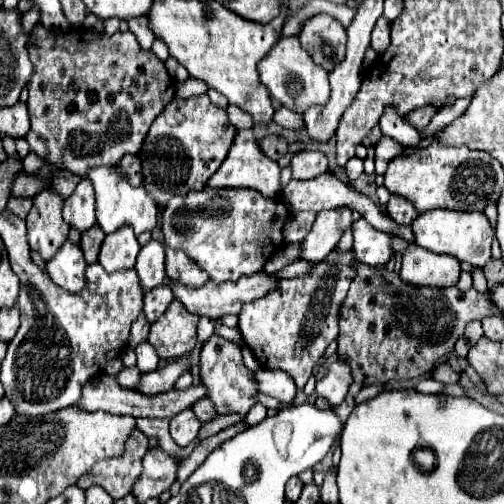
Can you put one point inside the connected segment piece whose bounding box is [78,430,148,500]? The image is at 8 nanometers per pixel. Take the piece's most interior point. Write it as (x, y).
(116, 475)

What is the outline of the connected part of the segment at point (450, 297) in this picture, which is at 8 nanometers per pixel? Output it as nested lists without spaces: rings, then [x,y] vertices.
[[[354,264],[354,280],[350,284],[348,296],[340,306],[340,336],[338,336],[338,362],[346,362],[352,370],[352,378],[360,386],[372,386],[392,380],[416,380],[424,378],[440,358],[452,354],[456,340],[464,334],[468,322],[482,320],[488,314],[496,314],[488,306],[488,292],[478,292],[474,288],[462,292],[458,286],[452,288],[432,288],[432,286],[412,286],[402,282],[398,272],[386,270],[386,266]]]

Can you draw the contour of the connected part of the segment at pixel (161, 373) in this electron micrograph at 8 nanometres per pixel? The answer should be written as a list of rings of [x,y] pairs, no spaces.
[[[184,354],[182,358],[178,358],[176,362],[170,362],[168,366],[160,368],[160,370],[154,370],[154,372],[148,372],[142,376],[140,380],[140,386],[138,390],[144,392],[144,394],[158,394],[158,392],[164,392],[164,390],[172,390],[176,380],[188,372],[192,368],[192,362],[190,362],[190,354]]]

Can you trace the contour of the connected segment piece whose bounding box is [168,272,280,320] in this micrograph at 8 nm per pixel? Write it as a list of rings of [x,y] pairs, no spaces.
[[[258,272],[254,276],[244,276],[244,278],[238,278],[236,282],[220,282],[220,284],[214,284],[214,282],[206,282],[202,288],[194,290],[194,288],[186,288],[186,286],[180,286],[180,284],[172,284],[168,282],[168,286],[172,288],[174,292],[174,298],[180,300],[190,312],[194,314],[200,314],[200,316],[208,316],[212,320],[220,318],[220,316],[226,316],[226,314],[240,314],[242,306],[248,304],[248,302],[254,302],[256,298],[262,298],[262,294],[268,294],[268,290],[274,290],[278,286],[278,278],[276,276],[270,276],[268,272]]]

